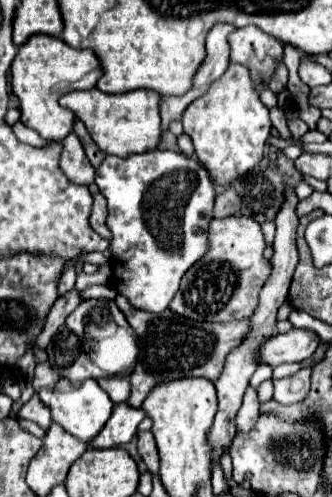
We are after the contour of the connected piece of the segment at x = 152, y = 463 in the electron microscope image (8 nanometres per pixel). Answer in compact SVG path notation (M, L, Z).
M138 432L138 454L152 474L158 472L158 448L152 432Z

